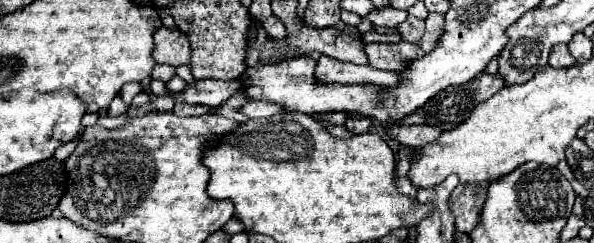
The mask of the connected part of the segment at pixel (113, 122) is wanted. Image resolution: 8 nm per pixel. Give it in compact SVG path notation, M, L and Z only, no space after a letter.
M106 115L106 117L98 117L98 125L106 127L106 129L118 129L118 127L122 127L128 119L130 119L128 115L120 115L120 117L110 117L110 115Z

